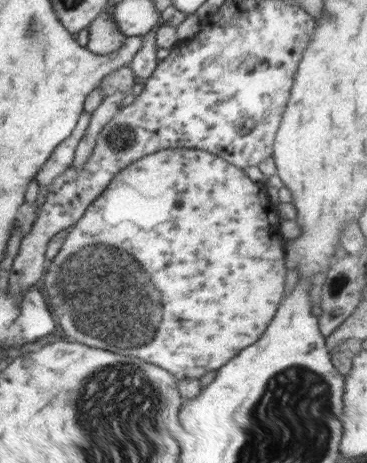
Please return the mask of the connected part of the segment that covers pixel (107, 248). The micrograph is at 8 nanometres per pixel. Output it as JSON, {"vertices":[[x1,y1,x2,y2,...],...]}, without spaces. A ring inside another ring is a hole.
{"vertices":[[162,149,134,161,117,173,105,191,85,210,66,235,59,253,47,262,40,286,56,325,61,325,59,333,65,335,63,340,71,339,97,349,113,349,113,353,119,355,140,357,167,369,177,381,186,378,199,380,210,371,219,370,241,349,253,345,263,335,282,302,288,268,285,239,279,235,281,217,276,209,269,201,265,185,253,181,239,167,204,149]]}

